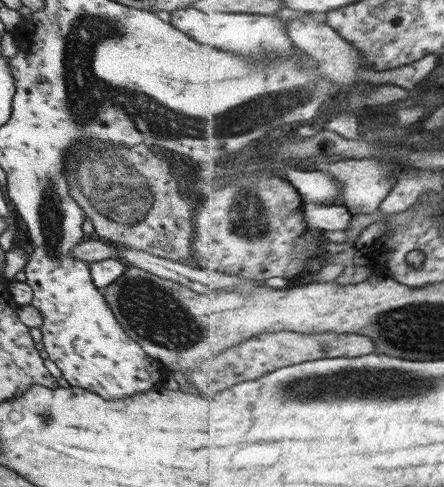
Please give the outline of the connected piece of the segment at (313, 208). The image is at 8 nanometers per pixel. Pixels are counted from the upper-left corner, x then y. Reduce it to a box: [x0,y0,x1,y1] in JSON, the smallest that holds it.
[306,201,353,230]

